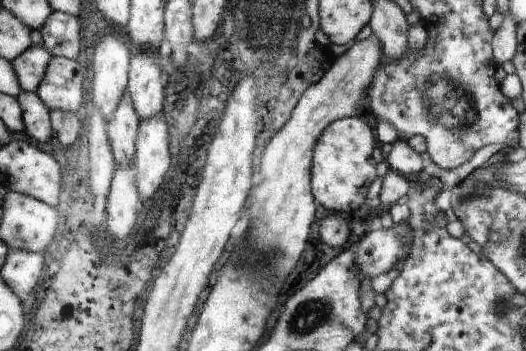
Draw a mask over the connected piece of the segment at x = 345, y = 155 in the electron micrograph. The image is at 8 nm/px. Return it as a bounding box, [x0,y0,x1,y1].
[312,117,376,215]

